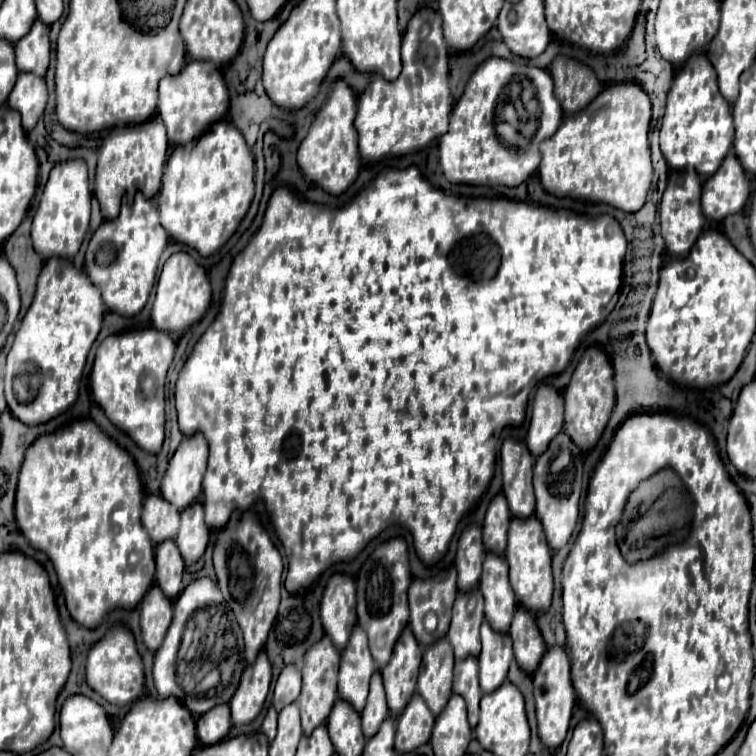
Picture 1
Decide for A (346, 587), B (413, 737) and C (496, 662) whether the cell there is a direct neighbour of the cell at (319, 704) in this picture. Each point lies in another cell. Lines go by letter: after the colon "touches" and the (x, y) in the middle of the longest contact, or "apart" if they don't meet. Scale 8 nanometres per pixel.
A: touches (332, 642)
B: apart
C: apart

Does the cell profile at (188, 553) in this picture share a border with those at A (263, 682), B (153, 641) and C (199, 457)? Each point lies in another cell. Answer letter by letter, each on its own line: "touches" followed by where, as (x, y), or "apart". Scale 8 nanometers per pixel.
A: apart
B: apart
C: touches (189, 505)

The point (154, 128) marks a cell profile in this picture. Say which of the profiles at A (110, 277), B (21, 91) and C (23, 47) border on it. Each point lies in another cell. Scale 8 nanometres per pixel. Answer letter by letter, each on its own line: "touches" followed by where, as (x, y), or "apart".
A: touches (144, 196)
B: apart
C: apart

